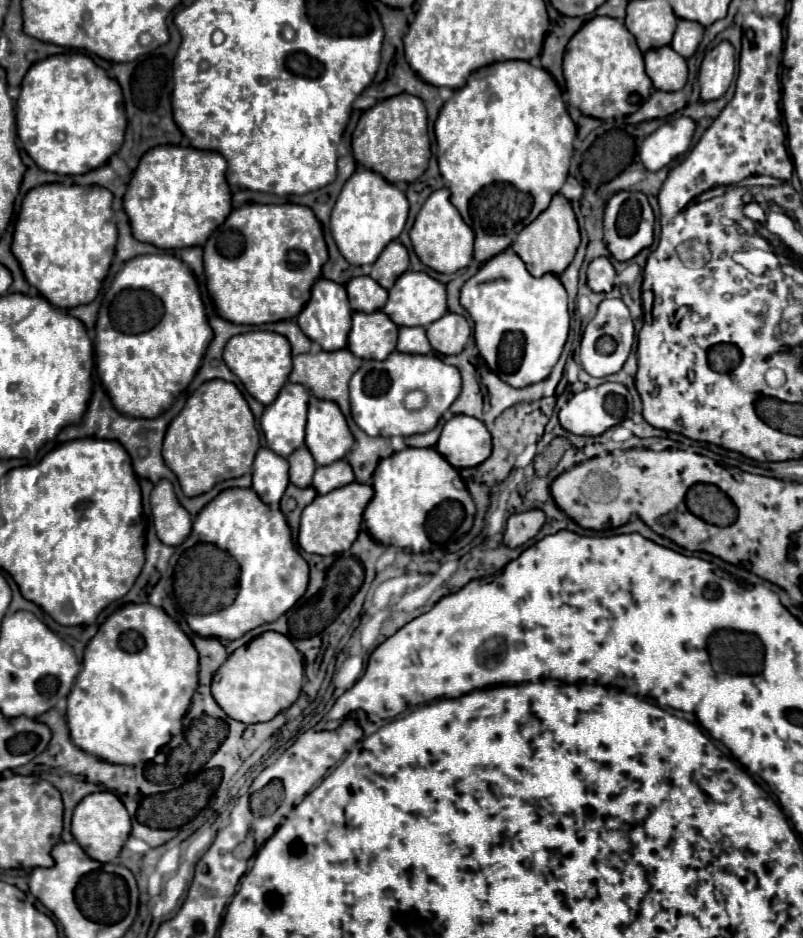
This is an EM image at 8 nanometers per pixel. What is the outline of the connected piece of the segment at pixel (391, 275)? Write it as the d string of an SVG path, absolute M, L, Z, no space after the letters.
M392 241L386 245L384 253L380 253L376 263L372 265L370 277L384 289L390 289L396 283L396 279L404 271L408 271L408 265L410 261L408 261L406 247L400 241Z

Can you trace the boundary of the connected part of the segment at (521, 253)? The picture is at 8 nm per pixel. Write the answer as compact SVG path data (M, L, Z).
M556 195L556 197L552 197L548 209L544 213L540 213L540 217L536 217L536 221L532 221L532 225L526 225L518 233L516 241L512 243L512 249L526 263L526 269L534 277L542 277L546 273L560 275L570 265L570 261L574 259L579 245L579 225L576 221L576 215L572 211L572 205L566 197Z

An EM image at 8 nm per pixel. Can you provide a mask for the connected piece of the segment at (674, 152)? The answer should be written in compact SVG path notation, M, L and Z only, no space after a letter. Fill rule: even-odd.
M676 117L648 135L640 147L640 159L648 171L660 171L676 157L688 151L694 135L694 121L690 117Z

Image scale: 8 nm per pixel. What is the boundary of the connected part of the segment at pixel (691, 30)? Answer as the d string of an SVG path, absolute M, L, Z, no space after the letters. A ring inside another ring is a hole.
M680 19L678 21L678 29L674 33L674 39L672 39L670 47L676 53L680 53L684 59L688 59L698 49L698 43L702 41L702 33L704 33L704 27L696 25L696 21Z

